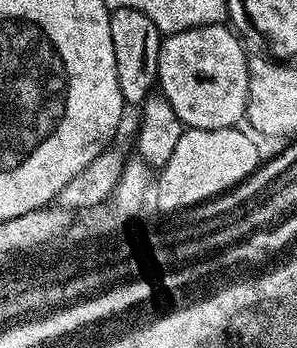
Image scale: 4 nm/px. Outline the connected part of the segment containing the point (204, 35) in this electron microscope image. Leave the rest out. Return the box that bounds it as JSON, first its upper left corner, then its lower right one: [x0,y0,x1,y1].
[159,24,249,131]

